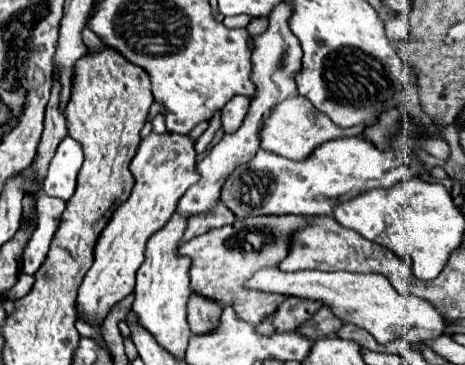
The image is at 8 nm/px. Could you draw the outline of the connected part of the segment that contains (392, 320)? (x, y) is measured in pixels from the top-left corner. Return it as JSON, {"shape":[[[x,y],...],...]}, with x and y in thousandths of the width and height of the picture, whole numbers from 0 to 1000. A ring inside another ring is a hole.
{"shape":[[[559,737],[551,742],[529,786],[559,792],[576,803],[611,803],[649,819],[688,819],[697,836],[710,836],[718,863],[787,901],[817,945],[830,945],[852,929],[882,934],[882,907],[916,907],[916,885],[959,885],[955,863],[933,847],[929,830],[852,803],[852,786],[826,759],[804,748],[753,748],[753,742],[632,742],[611,748],[602,737]]]}

